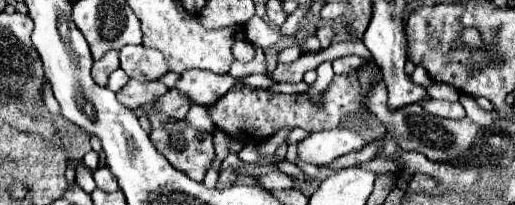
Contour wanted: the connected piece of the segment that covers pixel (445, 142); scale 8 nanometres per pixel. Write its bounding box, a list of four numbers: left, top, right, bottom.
[367,83,479,161]

